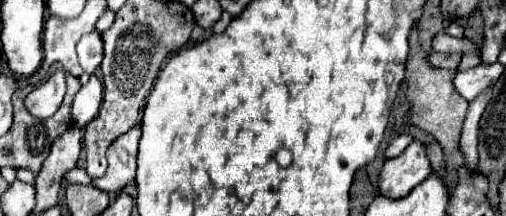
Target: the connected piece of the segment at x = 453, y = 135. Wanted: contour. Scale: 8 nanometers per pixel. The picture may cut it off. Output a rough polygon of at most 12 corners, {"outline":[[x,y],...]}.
{"outline":[[410,39],[406,63],[412,123],[442,145],[452,191],[464,165],[460,133],[468,101],[456,71],[436,71]]}

